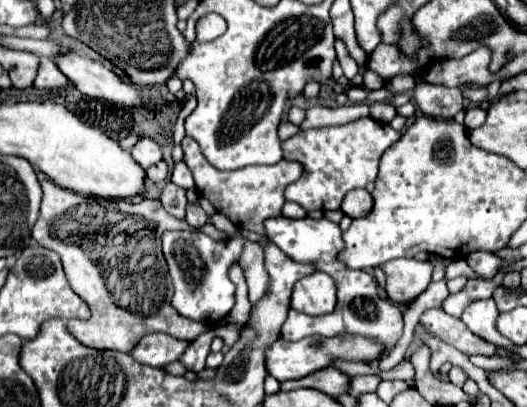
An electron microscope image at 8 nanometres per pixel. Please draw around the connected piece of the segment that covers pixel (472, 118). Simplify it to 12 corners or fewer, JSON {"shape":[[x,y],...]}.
{"shape":[[479,106],[467,108],[465,128],[481,126],[485,112]]}

